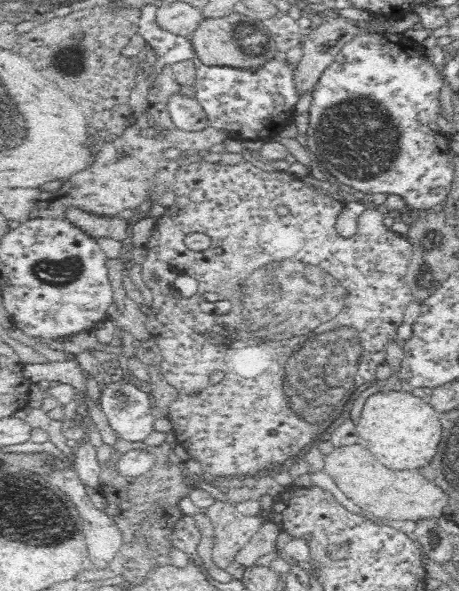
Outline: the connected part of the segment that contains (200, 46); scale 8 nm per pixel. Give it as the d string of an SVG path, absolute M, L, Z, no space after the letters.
M204 18L191 39L196 56L205 66L225 66L245 70L259 68L267 62L267 58L255 58L245 54L231 34L235 34L235 26L231 26L227 20Z

